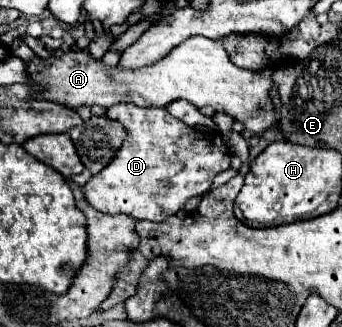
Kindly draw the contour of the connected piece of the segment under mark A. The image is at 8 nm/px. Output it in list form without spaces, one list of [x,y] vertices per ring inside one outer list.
[[[191,36],[183,40],[165,58],[143,68],[107,66],[103,64],[103,60],[93,58],[85,50],[69,50],[63,56],[29,60],[27,74],[27,84],[31,84],[31,98],[57,102],[69,108],[95,104],[111,108],[119,102],[151,108],[167,106],[175,100],[187,100],[197,108],[211,106],[217,112],[231,114],[235,120],[245,124],[245,130],[249,134],[261,134],[277,124],[273,102],[269,98],[273,86],[273,70],[251,72],[237,68],[229,60],[229,54],[221,46],[221,42],[205,36]]]

